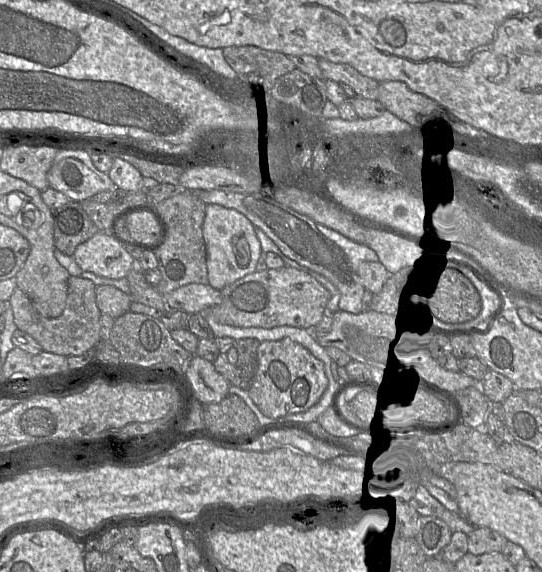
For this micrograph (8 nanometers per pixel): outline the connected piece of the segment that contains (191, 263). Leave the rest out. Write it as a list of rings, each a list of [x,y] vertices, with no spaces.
[[[179,190],[155,206],[167,225],[166,240],[155,252],[161,273],[156,290],[165,295],[190,283],[208,284],[206,249],[202,235],[205,204],[190,190]]]

